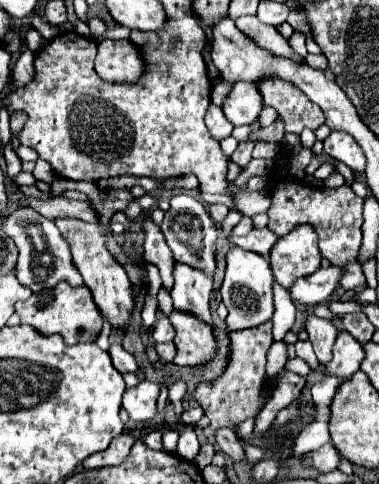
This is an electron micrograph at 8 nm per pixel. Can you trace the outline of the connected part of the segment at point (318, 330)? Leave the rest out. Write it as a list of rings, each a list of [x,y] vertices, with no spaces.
[[[309,316],[305,322],[305,330],[309,334],[309,342],[313,344],[313,350],[317,354],[319,364],[327,364],[331,360],[331,348],[333,340],[337,336],[337,328],[331,320],[323,320],[317,316]]]

